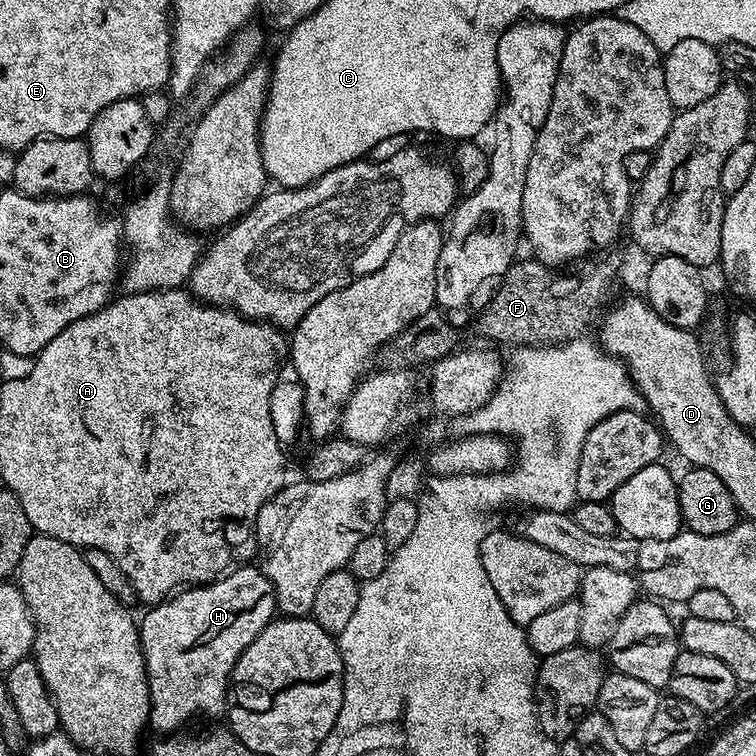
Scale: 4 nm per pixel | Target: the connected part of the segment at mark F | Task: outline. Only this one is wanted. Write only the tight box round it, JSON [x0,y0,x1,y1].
[474,250,620,346]

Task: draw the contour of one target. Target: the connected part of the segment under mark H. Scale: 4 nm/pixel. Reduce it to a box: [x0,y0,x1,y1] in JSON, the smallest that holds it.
[139,566,277,734]

